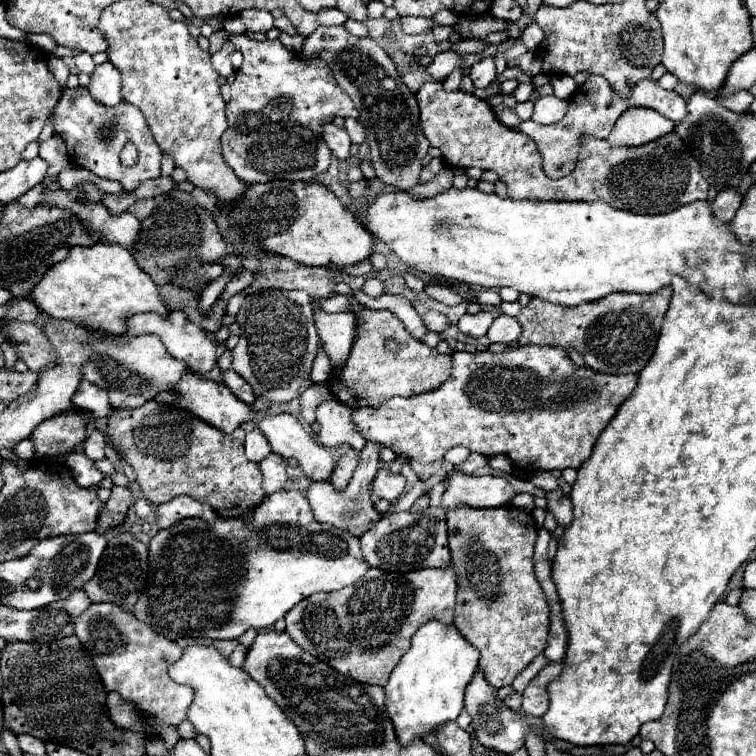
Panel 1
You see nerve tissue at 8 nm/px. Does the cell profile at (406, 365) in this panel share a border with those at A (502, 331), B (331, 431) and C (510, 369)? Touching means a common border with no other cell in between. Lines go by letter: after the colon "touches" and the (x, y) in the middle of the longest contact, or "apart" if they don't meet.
A: apart
B: touches (343, 403)
C: touches (410, 396)

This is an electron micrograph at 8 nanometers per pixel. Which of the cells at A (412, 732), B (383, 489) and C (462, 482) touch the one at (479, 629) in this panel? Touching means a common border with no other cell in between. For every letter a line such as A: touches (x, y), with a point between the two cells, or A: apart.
A: touches (469, 642)
B: apart
C: touches (478, 509)

